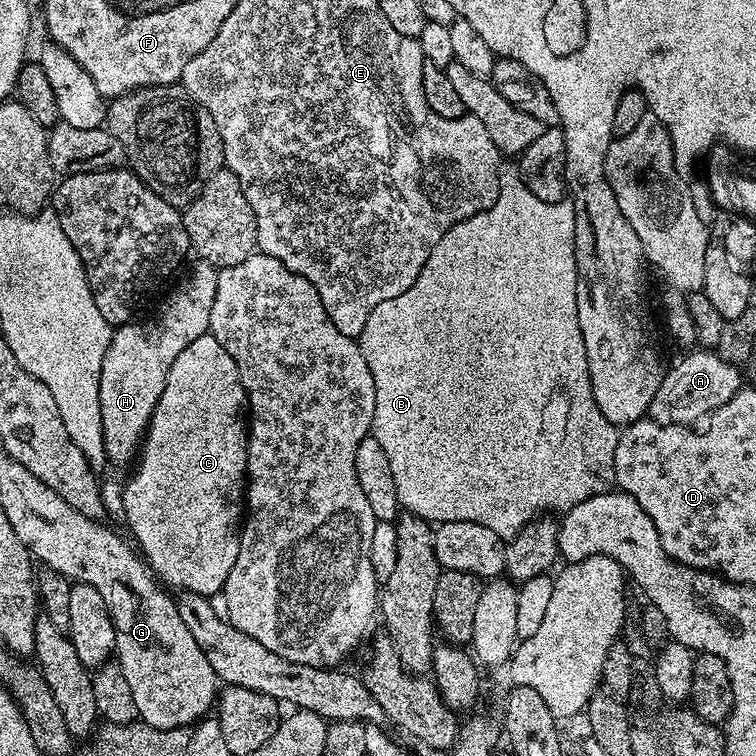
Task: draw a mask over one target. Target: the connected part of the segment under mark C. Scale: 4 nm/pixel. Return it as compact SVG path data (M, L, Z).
M205 334L194 338L174 358L174 366L166 374L162 398L154 406L138 459L131 469L132 477L124 488L124 520L136 539L135 547L148 568L169 589L180 588L209 598L215 592L223 592L230 569L238 559L247 470L246 397L242 378L222 342Z

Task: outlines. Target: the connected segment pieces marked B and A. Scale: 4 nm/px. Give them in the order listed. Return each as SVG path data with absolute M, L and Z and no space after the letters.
M504 162L500 165L499 172L499 194L498 202L485 212L479 212L470 217L469 220L458 222L438 238L438 246L426 258L426 266L418 274L414 286L398 298L386 298L386 302L378 302L374 310L370 310L370 318L366 318L366 326L362 326L358 343L362 350L362 358L366 358L366 366L370 366L370 374L374 374L374 386L376 387L376 397L374 398L374 418L372 419L371 436L382 446L386 459L390 462L390 474L394 478L394 490L398 494L398 502L401 509L407 510L413 516L421 516L424 520L435 522L437 525L446 522L476 522L481 526L490 526L494 534L501 538L511 538L537 519L538 514L563 514L568 509L578 506L578 502L586 502L586 498L597 496L600 492L609 491L613 487L616 475L614 474L614 450L618 446L620 432L617 425L606 422L602 418L602 410L598 410L598 402L594 402L594 390L592 389L592 379L590 378L590 366L586 358L586 346L582 338L582 330L578 324L577 314L577 264L576 247L574 246L574 218L572 205L569 201L563 200L558 203L544 203L540 198L531 193L530 188L520 180L520 170L515 163Z
M692 350L673 368L669 367L662 378L662 386L658 386L658 394L650 402L647 419L658 422L662 426L682 424L685 426L699 425L705 418L718 411L742 387L742 372L737 365L726 362L714 350Z

